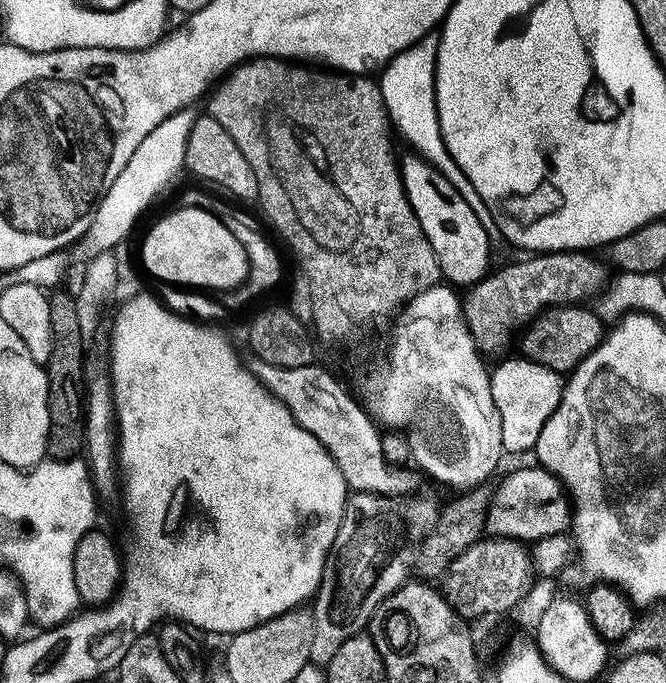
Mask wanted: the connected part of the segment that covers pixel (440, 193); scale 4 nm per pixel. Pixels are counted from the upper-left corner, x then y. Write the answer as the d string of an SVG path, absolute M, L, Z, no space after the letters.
M415 154L399 161L400 177L406 190L406 198L422 226L422 234L434 250L440 275L449 285L471 286L489 275L488 263L492 260L492 244L488 241L486 224L479 220L478 214L470 210L470 205L462 199L462 194L442 178L442 174L427 160Z

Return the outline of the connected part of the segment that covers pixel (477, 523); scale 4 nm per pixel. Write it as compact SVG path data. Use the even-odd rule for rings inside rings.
M488 482L473 485L465 489L458 498L452 499L440 509L434 527L424 536L413 557L415 575L422 580L436 580L446 573L450 562L468 549L474 542L483 539L486 532L485 517L488 514L489 502L495 492L495 487Z

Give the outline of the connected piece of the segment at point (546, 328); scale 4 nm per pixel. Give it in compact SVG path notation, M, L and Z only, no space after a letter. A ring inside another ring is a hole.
M557 306L540 313L523 329L520 348L527 359L561 374L571 373L593 352L606 335L605 321L588 306Z

